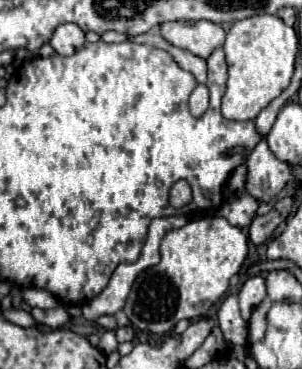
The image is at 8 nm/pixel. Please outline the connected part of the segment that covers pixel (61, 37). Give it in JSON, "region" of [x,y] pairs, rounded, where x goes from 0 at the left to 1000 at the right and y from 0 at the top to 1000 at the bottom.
{"region":[[[202,65],[182,76],[162,119],[175,125],[175,136],[202,152],[228,152],[248,136],[262,136],[281,114],[281,92],[255,65]]]}

